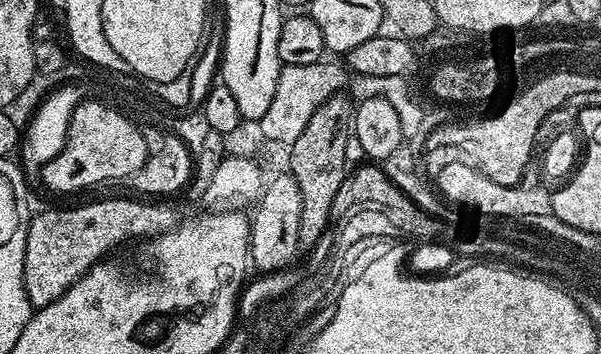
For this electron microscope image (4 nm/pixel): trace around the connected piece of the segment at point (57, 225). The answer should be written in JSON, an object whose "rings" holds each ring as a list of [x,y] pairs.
{"rings":[[[130,197],[103,198],[100,202],[87,202],[68,210],[43,210],[28,221],[23,283],[32,307],[53,304],[53,300],[64,294],[91,266],[108,257],[114,246],[158,236],[179,225],[181,215],[173,207]]]}

